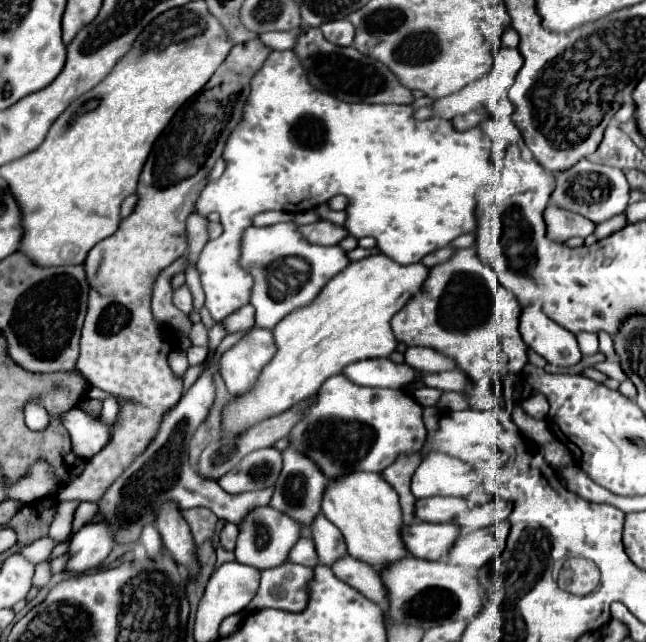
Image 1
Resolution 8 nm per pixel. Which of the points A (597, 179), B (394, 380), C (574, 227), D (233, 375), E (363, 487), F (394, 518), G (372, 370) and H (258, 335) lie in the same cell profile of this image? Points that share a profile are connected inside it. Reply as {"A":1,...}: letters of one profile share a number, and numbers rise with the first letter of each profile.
{"A":1,"B":2,"C":3,"D":4,"E":5,"F":5,"G":2,"H":4}

